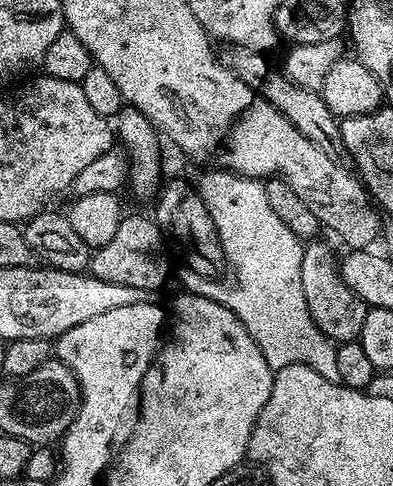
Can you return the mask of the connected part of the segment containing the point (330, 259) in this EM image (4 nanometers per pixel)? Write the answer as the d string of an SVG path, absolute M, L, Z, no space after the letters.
M308 242L303 248L301 289L305 289L305 305L309 305L309 313L325 337L336 344L354 343L361 333L361 325L365 325L365 313L369 308L339 276L337 255L331 252L330 245L319 242Z

